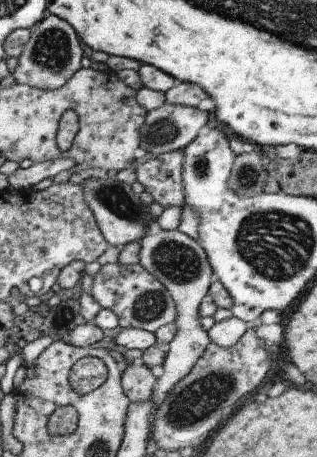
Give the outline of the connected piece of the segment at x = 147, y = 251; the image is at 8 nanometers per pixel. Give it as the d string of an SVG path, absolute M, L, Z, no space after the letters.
M153 225L151 231L139 241L139 245L138 264L169 292L176 309L176 318L173 321L176 323L176 333L164 348L164 361L158 368L156 384L152 391L153 406L150 412L152 419L156 405L161 403L173 384L192 368L210 342L207 332L199 325L198 319L201 317L197 314L197 308L203 296L208 293L212 271L200 243L177 229L163 231Z

